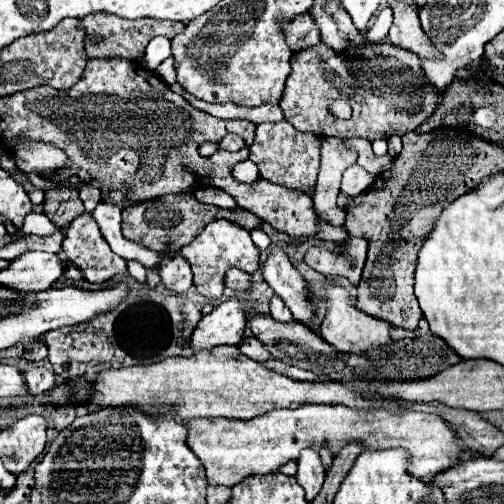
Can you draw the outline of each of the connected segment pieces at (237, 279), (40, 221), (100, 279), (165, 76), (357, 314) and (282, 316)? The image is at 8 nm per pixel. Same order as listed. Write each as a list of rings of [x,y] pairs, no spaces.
[[[231,269],[227,273],[227,279],[225,279],[225,285],[233,291],[251,291],[253,289],[253,281],[251,281],[251,275],[249,273],[243,273],[239,269]]]
[[[31,213],[25,217],[23,221],[23,233],[25,235],[39,235],[39,237],[49,237],[57,231],[63,231],[61,227],[57,227],[55,223],[49,221],[49,217],[45,213]]]
[[[83,213],[71,222],[65,230],[62,249],[89,283],[105,283],[127,273],[127,261],[107,247],[91,213]]]
[[[171,56],[165,59],[154,72],[159,75],[159,78],[163,79],[167,85],[173,85],[173,83],[176,82],[176,69],[173,57]]]
[[[329,287],[327,289],[327,297],[329,297],[327,299],[329,311],[327,311],[325,319],[323,319],[323,325],[319,327],[319,335],[329,345],[333,345],[337,351],[341,351],[345,355],[351,355],[351,353],[367,353],[369,349],[385,347],[387,343],[391,343],[391,337],[389,337],[391,325],[387,321],[369,317],[367,313],[359,311],[357,307],[353,307],[353,301],[349,299],[349,295],[347,295],[345,289],[341,289],[341,287]]]
[[[273,295],[271,301],[269,301],[269,305],[271,305],[271,317],[275,317],[279,321],[291,321],[293,319],[289,307],[283,303],[283,299],[279,295]]]

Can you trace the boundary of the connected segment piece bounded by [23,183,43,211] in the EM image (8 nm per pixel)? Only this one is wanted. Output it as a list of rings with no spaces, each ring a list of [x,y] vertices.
[[[27,183],[27,185],[23,185],[23,187],[25,187],[25,191],[27,191],[31,203],[35,205],[35,209],[41,211],[41,205],[43,205],[43,189],[39,189],[39,187],[31,185],[31,183]]]

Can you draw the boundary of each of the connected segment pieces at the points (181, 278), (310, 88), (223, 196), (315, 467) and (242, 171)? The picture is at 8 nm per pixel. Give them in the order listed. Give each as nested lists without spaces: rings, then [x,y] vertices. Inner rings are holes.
[[[179,253],[163,257],[161,281],[171,293],[185,293],[193,285],[193,273]]]
[[[319,43],[317,47],[309,47],[307,51],[293,55],[291,73],[287,77],[287,85],[279,105],[285,113],[285,119],[293,123],[295,129],[311,131],[325,137],[331,137],[331,135],[343,137],[343,139],[363,137],[367,141],[375,141],[375,139],[389,139],[391,135],[405,135],[409,131],[415,131],[421,123],[425,123],[435,113],[441,101],[443,101],[443,91],[437,91],[427,81],[421,67],[421,59],[411,51],[391,47],[389,43],[377,43],[377,45],[365,43],[363,47],[355,47],[347,51],[347,55],[335,55],[331,47],[327,47],[325,43]],[[335,99],[343,99],[351,105],[353,115],[349,121],[341,121],[331,115],[329,105]]]
[[[215,187],[197,189],[197,191],[195,191],[195,197],[197,197],[199,201],[207,203],[207,205],[219,205],[219,207],[229,207],[229,209],[235,209],[235,207],[237,207],[235,199],[233,199],[229,193],[221,191],[221,189],[215,189]]]
[[[305,449],[303,455],[299,457],[297,483],[305,489],[305,499],[309,503],[319,495],[321,485],[323,485],[323,477],[325,477],[325,471],[323,471],[319,453],[311,451],[311,449]]]
[[[247,159],[247,161],[241,161],[241,163],[237,163],[237,165],[233,167],[232,174],[240,183],[242,183],[243,177],[243,182],[245,184],[249,184],[259,177],[258,167],[255,167],[255,165],[253,165],[249,159]]]

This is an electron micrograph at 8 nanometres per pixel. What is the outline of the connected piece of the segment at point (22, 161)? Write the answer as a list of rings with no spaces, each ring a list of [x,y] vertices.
[[[39,141],[19,143],[15,159],[21,171],[37,175],[53,175],[57,169],[63,167],[63,161],[67,161],[63,151],[51,147],[49,143],[39,143]]]

